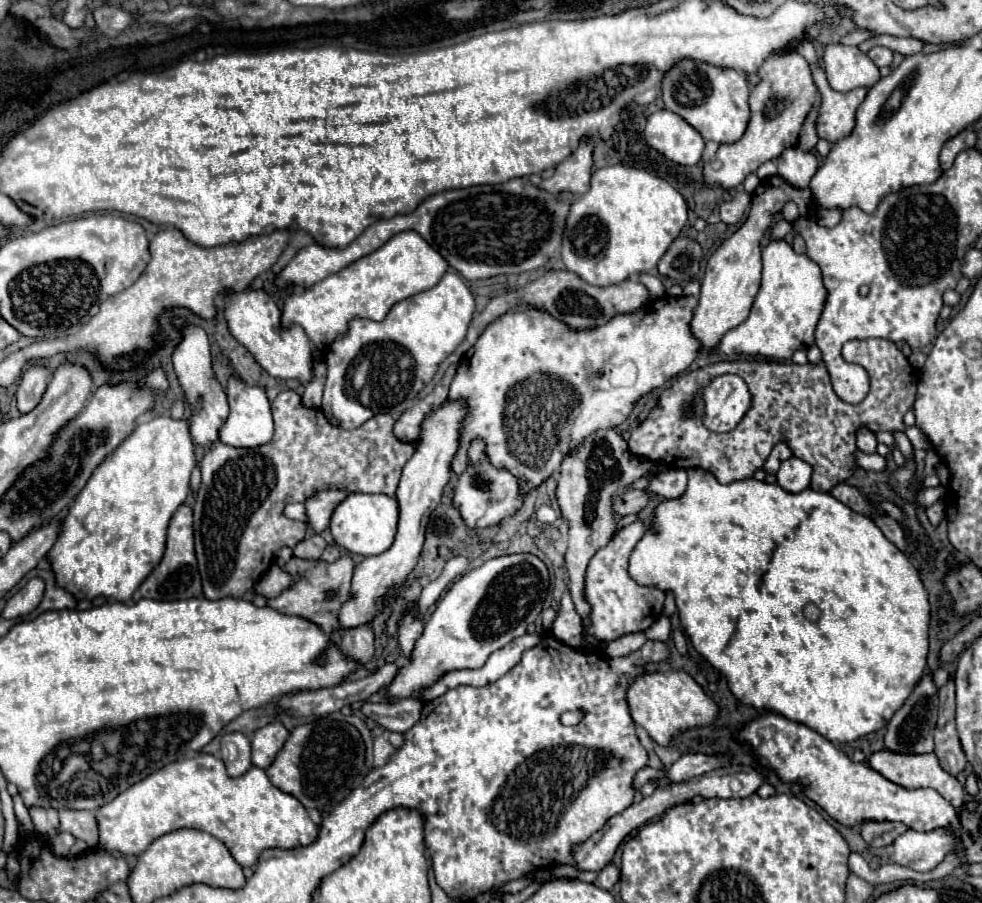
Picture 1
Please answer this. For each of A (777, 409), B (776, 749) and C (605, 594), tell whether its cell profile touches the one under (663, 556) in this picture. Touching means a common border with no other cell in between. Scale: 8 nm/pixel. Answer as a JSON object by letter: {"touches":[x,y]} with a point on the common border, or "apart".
{"A":{"touches":[716,477]},"B":{"touches":[801,723]},"C":{"touches":[631,574]}}

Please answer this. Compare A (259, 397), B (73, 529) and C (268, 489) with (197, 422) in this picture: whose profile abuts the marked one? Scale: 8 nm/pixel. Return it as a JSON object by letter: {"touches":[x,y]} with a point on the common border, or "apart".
{"A":{"touches":[227,416]},"B":{"touches":[190,433]},"C":{"touches":[211,444]}}

